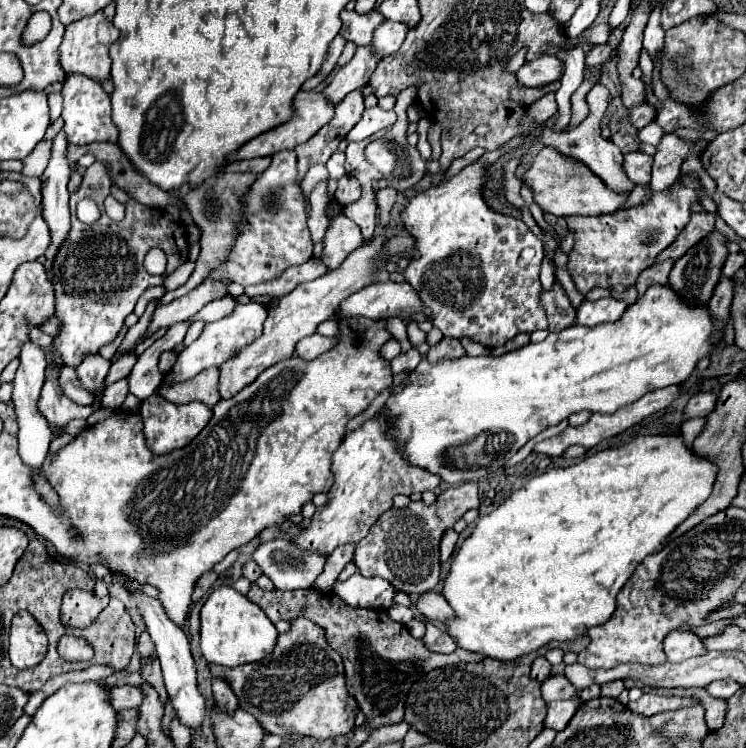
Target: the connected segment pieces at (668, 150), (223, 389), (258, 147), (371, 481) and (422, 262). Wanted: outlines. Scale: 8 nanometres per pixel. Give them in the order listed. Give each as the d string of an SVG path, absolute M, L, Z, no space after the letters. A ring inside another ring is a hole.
M665 135L663 141L657 147L655 163L653 163L653 179L651 179L651 191L667 191L673 187L673 183L679 179L681 163L691 153L701 153L707 147L707 141L701 141L697 149L691 151L683 139L677 135Z
M373 237L371 241L365 243L365 247L359 247L359 251L353 251L349 255L349 259L345 259L345 263L339 269L329 271L315 281L299 285L289 295L283 295L277 301L273 299L267 305L269 315L267 315L267 321L263 327L263 335L257 341L253 341L249 347L239 349L233 359L225 361L219 367L219 395L221 395L221 399L231 399L243 387L251 385L259 377L259 373L263 373L265 369L269 369L271 365L275 365L283 359L289 359L295 353L295 345L299 339L313 335L319 323L323 323L335 315L335 311L343 299L353 295L355 291L367 287L369 281L373 279L373 273L385 265L385 261L373 259L373 257L381 255L383 245L385 245L385 237Z
M299 91L293 97L293 117L287 123L257 135L249 143L245 143L241 149L237 149L233 155L227 155L227 163L235 163L235 161L241 161L241 159L255 159L255 157L275 155L283 149L295 149L297 145L309 141L325 123L329 123L329 117L333 117L333 105L325 103L325 97L321 95L321 91Z
M377 415L343 439L339 449L333 453L331 471L335 481L327 493L327 503L317 507L309 527L305 527L293 539L297 547L319 555L329 555L339 545L359 543L379 515L393 505L393 495L411 495L415 491L423 493L441 483L437 475L429 475L429 471L421 471L419 467L409 467L405 459L401 459L397 445L385 437L385 431L387 423Z
M479 161L467 165L441 185L431 185L427 191L415 195L401 213L403 227L415 239L419 257L413 257L403 271L405 281L417 291L421 303L431 309L433 327L445 337L471 337L485 347L505 345L519 333L533 333L547 329L545 307L541 305L541 261L545 257L543 243L519 219L505 217L489 209L481 195L485 167Z

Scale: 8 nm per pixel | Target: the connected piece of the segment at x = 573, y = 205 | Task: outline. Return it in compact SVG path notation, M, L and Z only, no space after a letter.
M545 147L541 149L533 161L527 165L525 173L521 175L523 185L531 187L533 201L545 211L555 217L569 217L569 215L603 215L609 211L617 211L621 203L625 203L625 195L609 191L597 175L593 175L583 163L561 157L561 153Z

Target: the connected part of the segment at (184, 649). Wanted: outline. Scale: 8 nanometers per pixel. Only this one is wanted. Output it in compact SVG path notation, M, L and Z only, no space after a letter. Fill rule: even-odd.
M133 595L133 599L139 601L139 613L143 617L143 623L157 647L157 657L161 661L161 669L163 669L163 679L165 679L165 687L175 711L175 717L181 721L181 725L189 727L191 731L199 731L205 719L205 699L197 689L197 675L195 675L195 661L191 657L189 651L189 639L183 633L181 627L177 627L163 611L163 607L155 601L149 599L145 595Z

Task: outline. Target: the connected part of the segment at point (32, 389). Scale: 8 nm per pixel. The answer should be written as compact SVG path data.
M27 339L21 345L19 361L21 363L17 367L17 375L15 375L15 381L13 381L13 385L15 385L13 403L15 403L15 413L17 413L17 419L19 419L19 433L17 433L19 435L19 455L27 465L39 467L45 461L47 451L49 451L49 443L53 439L45 417L37 411L37 395L41 393L41 387L43 387L43 381L45 381L45 367L47 367L45 351L35 341Z

